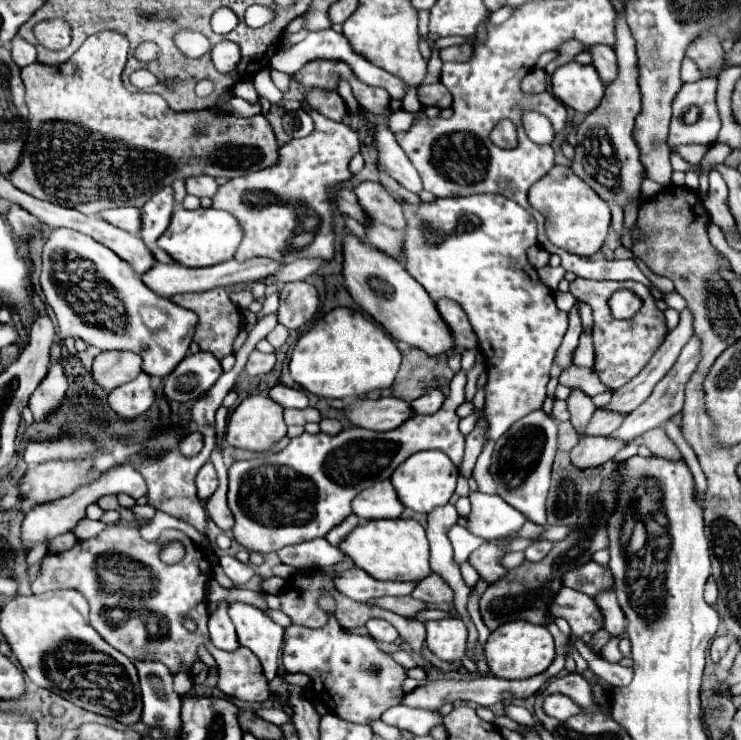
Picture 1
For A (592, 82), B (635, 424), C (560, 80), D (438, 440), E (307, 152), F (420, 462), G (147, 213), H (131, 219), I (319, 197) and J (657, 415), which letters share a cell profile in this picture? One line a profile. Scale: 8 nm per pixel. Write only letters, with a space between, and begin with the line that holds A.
A C
B J
D
E I
F
G
H

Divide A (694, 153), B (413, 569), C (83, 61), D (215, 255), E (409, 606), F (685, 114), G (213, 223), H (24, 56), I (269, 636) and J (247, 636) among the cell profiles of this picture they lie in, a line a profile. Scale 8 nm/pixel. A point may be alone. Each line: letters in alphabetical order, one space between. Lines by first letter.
A
B
C
D G
E
F
H
I J

